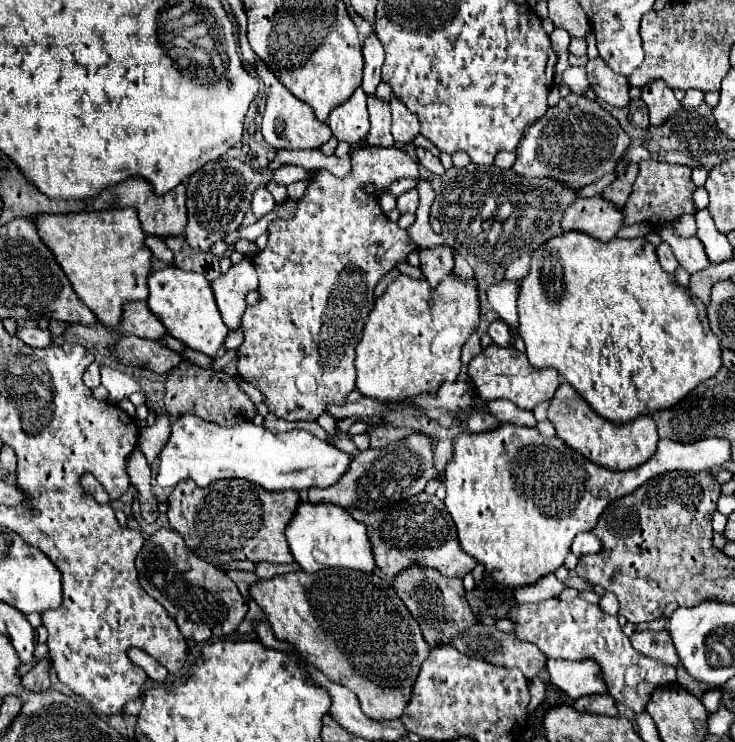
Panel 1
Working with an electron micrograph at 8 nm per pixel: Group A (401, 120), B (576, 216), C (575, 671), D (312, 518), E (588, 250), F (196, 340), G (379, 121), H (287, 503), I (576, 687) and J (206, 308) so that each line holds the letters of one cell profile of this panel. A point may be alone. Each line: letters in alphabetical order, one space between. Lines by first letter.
A
B
C I
D
E
F J
G
H

